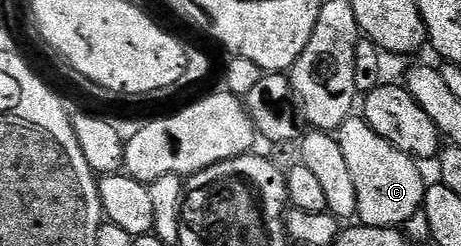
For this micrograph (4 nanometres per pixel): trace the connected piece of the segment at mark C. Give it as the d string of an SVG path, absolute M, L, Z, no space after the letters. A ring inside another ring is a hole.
M361 116L347 119L335 137L339 148L343 148L347 168L355 180L360 225L404 227L405 221L422 209L425 200L427 182L421 179L421 170L417 167L420 165L410 155L383 140L383 136L372 130Z

